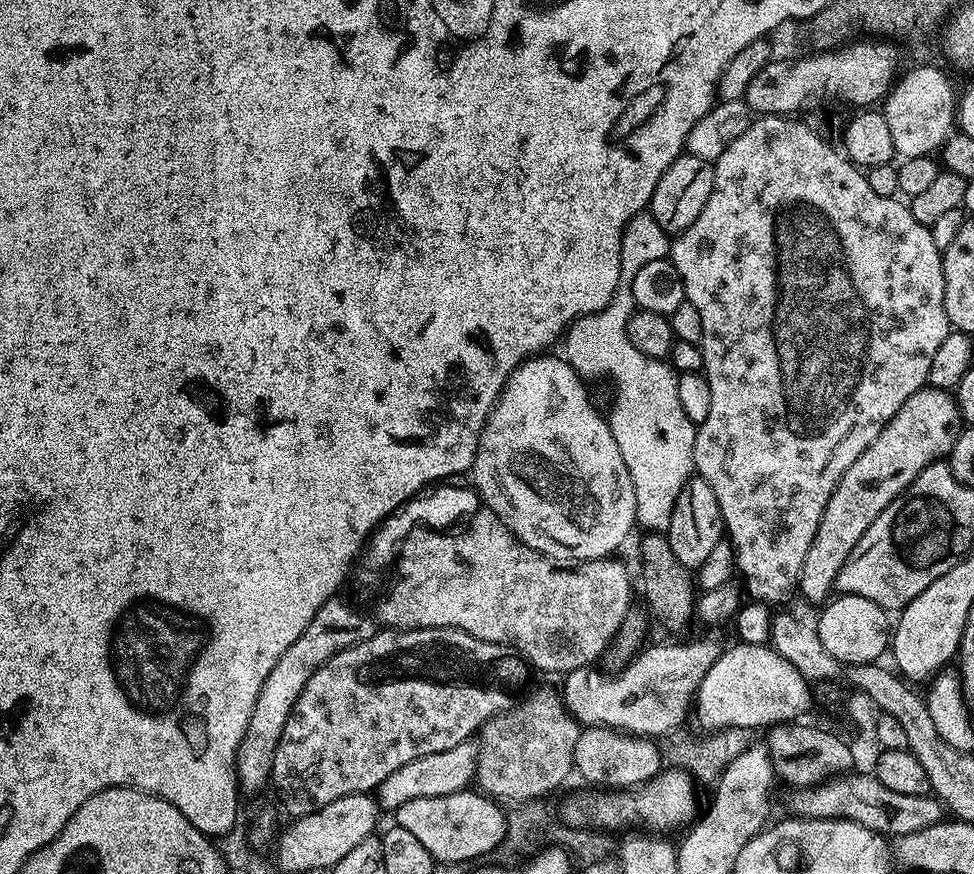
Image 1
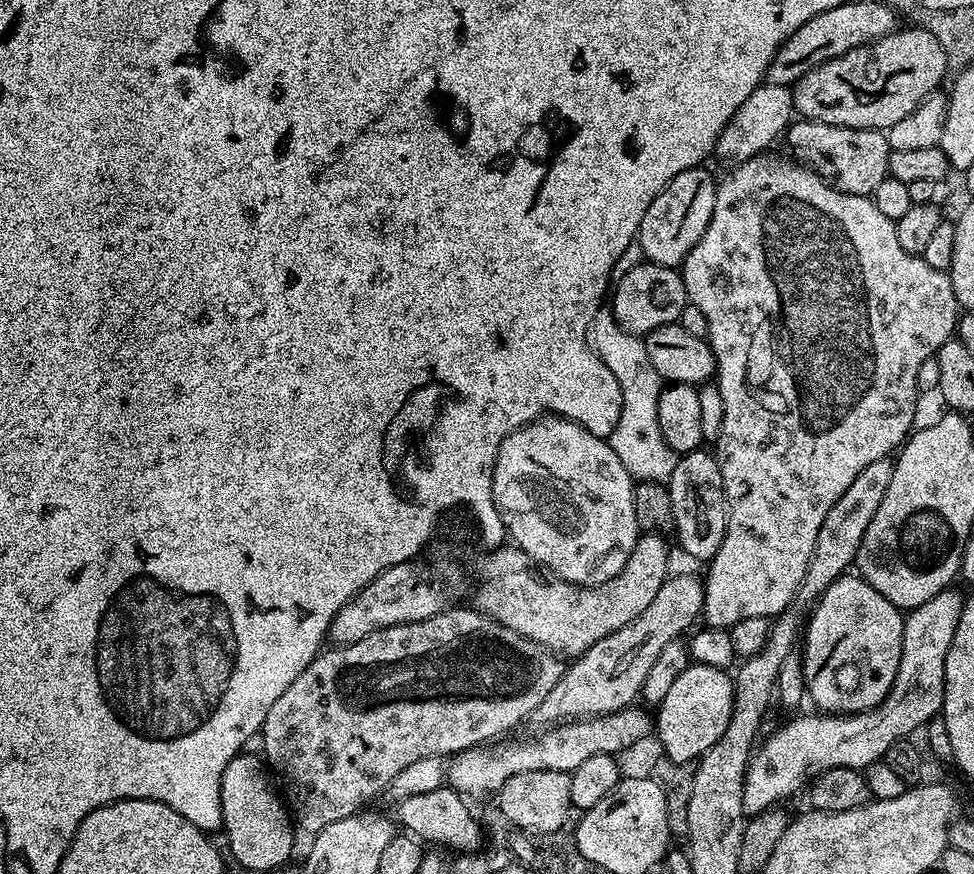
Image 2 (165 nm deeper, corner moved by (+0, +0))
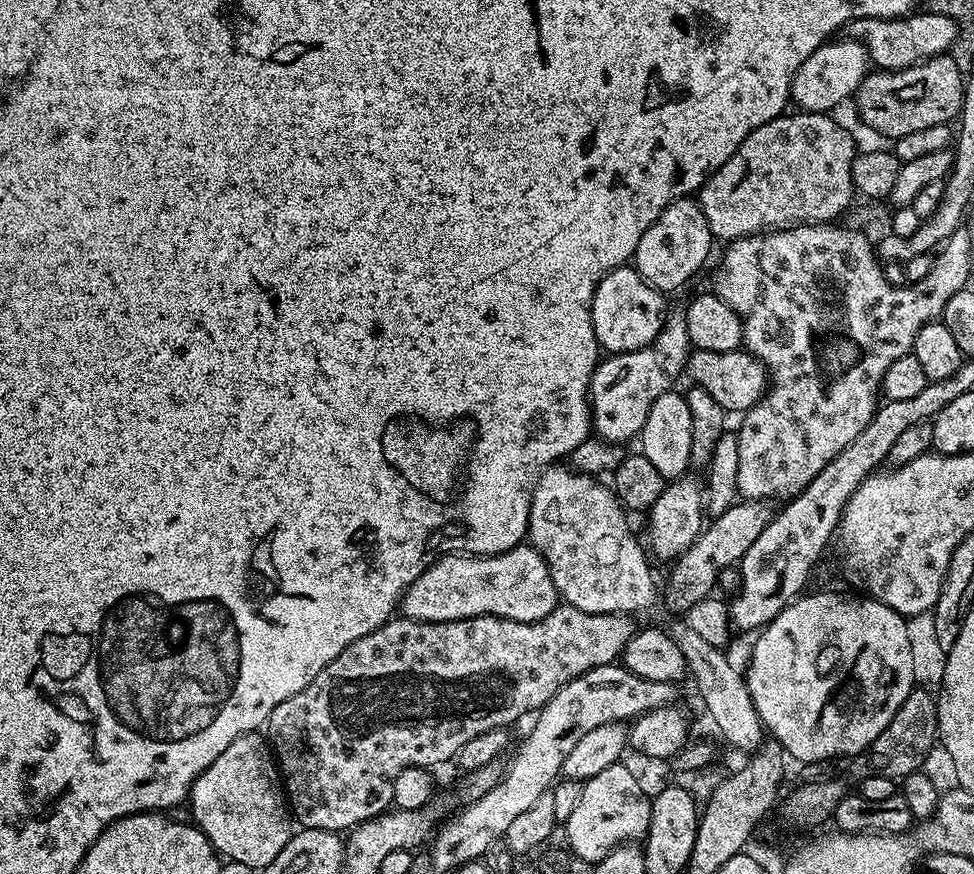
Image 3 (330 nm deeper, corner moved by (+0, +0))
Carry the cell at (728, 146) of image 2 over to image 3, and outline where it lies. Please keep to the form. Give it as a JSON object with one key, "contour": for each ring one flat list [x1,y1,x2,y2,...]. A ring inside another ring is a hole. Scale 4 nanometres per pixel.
{"contour":[[851,38,833,39,825,42,794,74,791,103,802,112,831,113,844,99,855,97,858,86,870,71,868,52,861,44]]}

